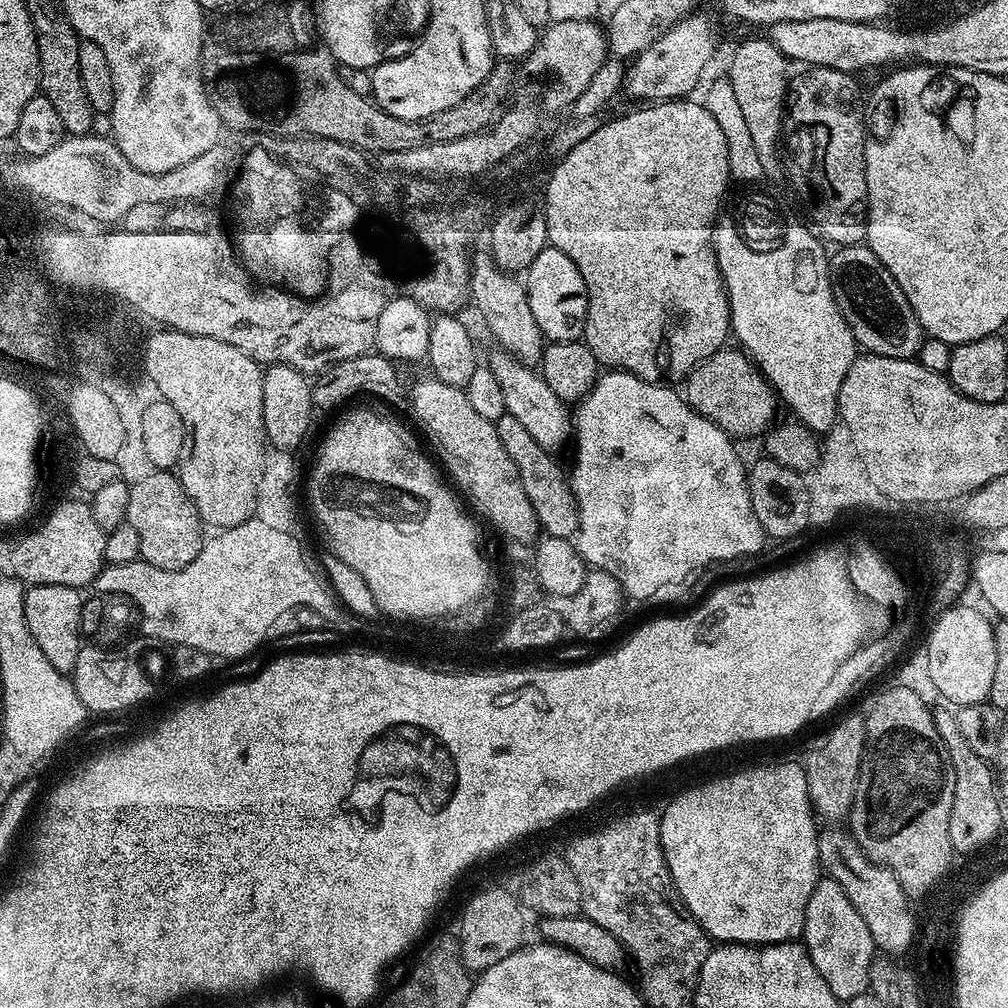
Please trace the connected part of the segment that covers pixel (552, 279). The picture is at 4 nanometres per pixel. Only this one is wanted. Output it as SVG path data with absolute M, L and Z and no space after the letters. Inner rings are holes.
M551 246L544 248L534 258L534 262L526 269L526 287L530 298L530 310L534 314L534 322L538 322L538 330L542 330L545 341L570 342L581 339L586 326L586 310L588 295L586 282L582 282L582 274L578 274L578 266L562 254L562 250Z

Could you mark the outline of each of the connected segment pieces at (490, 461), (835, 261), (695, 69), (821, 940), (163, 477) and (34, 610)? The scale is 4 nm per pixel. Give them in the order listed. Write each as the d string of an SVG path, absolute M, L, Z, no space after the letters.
M435 378L427 379L418 381L413 388L411 385L412 416L416 419L417 426L424 431L425 438L432 443L433 450L440 455L441 462L448 467L448 472L452 475L453 480L451 483L459 489L462 496L462 491L464 491L463 499L469 505L472 503L480 511L477 513L483 519L491 522L509 541L532 539L535 541L542 532L540 523L534 514L534 506L530 506L530 498L526 498L526 490L522 490L522 478L518 478L518 466L514 466L514 458L510 458L510 454L506 454L506 446L502 446L502 438L498 438L495 423L481 418L470 407L470 398L466 398L462 388L446 386L446 382Z
M859 249L840 251L830 257L828 273L830 286L834 290L834 302L838 302L842 318L846 318L857 345L865 353L899 360L919 357L920 347L926 339L925 330L910 302L906 302L906 294L902 294L898 282L890 278L890 270L886 270L874 254Z
M693 14L686 17L682 22L678 22L658 42L654 42L648 49L641 52L627 65L626 75L623 82L623 91L633 96L636 102L663 102L665 100L679 100L687 97L688 92L700 80L700 75L708 68L708 63L712 60L712 55L716 52L716 28L712 25L712 20L708 16Z
M821 878L816 883L814 894L810 894L810 902L806 906L802 943L807 948L818 974L826 978L830 994L834 994L842 1002L847 1002L869 991L870 973L878 949L862 914L854 910L854 902L846 898L838 882Z
M152 470L149 473L130 487L126 522L138 530L141 560L164 571L178 571L198 557L206 539L205 529L194 502L180 485L179 479L168 470Z
M34 584L25 591L26 624L51 666L63 674L71 674L78 662L82 647L80 631L80 611L86 602L81 589L70 586L50 586Z

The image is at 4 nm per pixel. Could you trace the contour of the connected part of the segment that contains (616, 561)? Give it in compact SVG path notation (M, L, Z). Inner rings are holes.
M608 370L597 379L595 386L574 408L576 461L573 462L572 468L570 467L570 483L572 492L576 495L576 505L580 515L580 529L575 534L574 543L580 549L580 556L585 565L616 577L625 597L628 598L647 595L662 583L668 585L669 581L690 573L693 565L703 564L704 566L704 561L712 560L712 557L720 562L732 562L732 553L739 553L743 558L748 558L752 556L753 548L763 549L766 544L764 528L758 522L754 514L754 506L750 502L746 464L740 461L740 456L732 445L735 444L733 437L702 414L695 412L683 395L672 388L675 387L665 386L663 383L651 384L629 372Z

